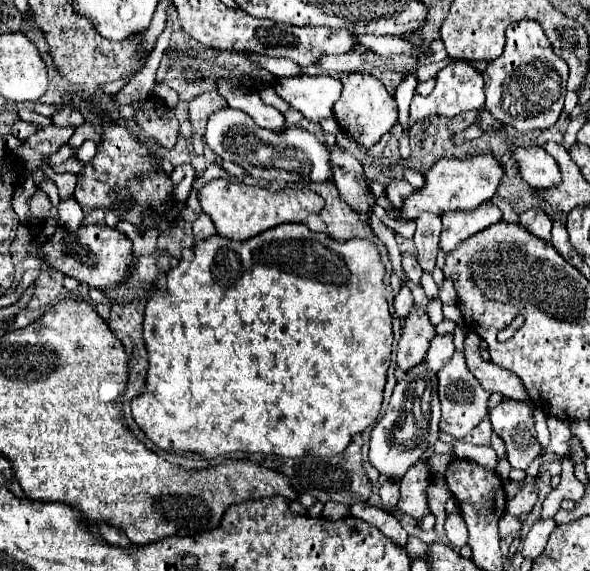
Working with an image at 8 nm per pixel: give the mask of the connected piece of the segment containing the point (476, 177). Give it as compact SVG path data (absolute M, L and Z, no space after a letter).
M490 149L480 151L478 155L472 155L468 159L454 159L444 157L438 159L426 173L424 173L424 187L418 189L414 195L406 197L406 203L402 203L400 215L394 215L388 211L392 219L408 219L414 221L420 217L420 213L428 211L434 215L444 215L446 211L474 211L484 201L490 201L504 177L504 167L496 161Z

